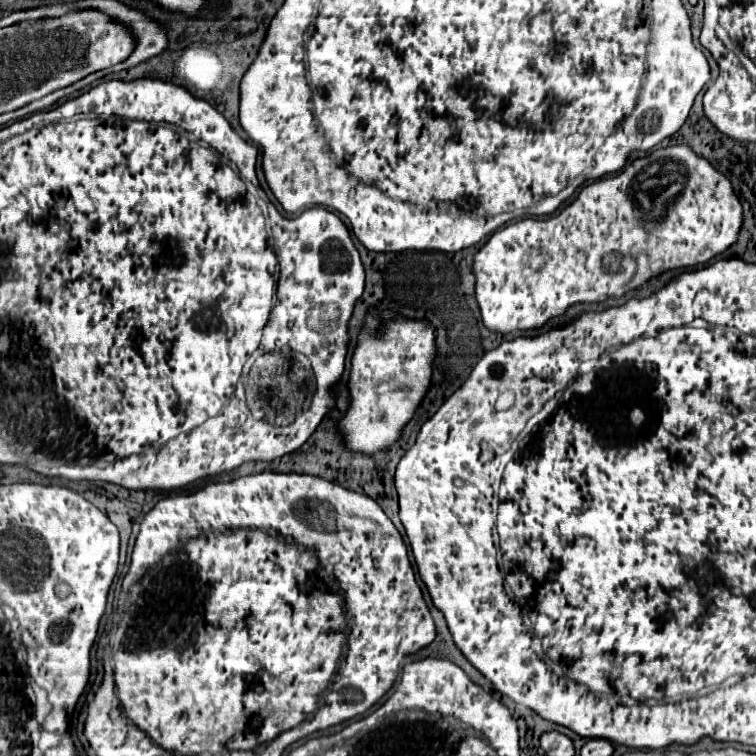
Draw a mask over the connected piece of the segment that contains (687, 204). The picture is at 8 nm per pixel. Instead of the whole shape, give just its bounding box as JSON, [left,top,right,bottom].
[472,144,742,334]

